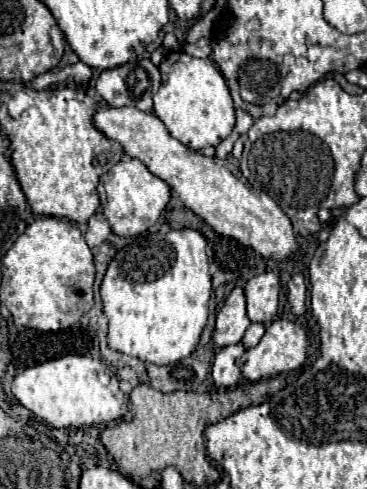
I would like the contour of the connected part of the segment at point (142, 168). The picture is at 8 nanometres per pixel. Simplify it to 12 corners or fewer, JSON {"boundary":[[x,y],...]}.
{"boundary":[[124,155],[100,177],[112,231],[144,233],[170,201],[170,187]]}

